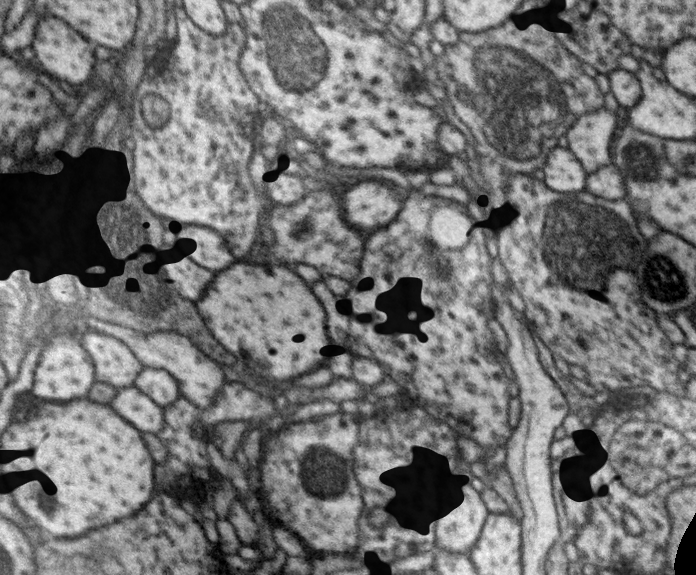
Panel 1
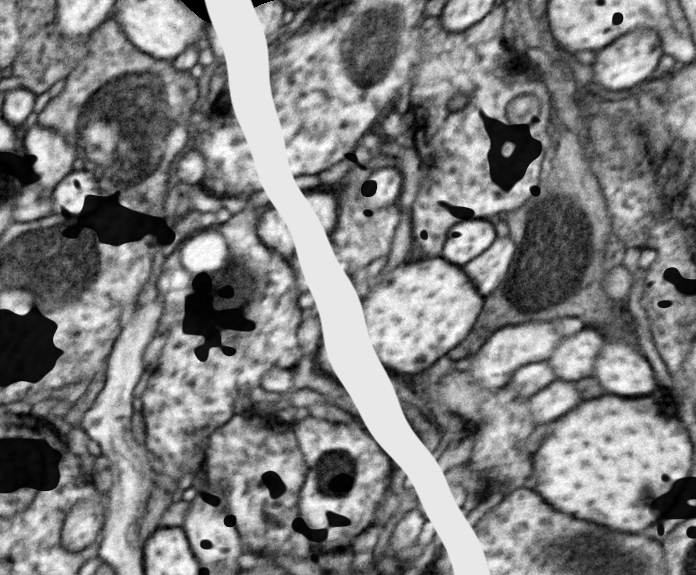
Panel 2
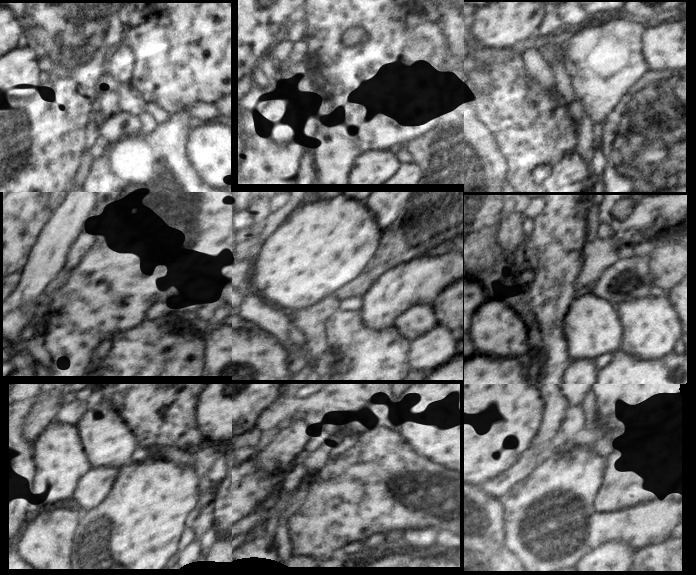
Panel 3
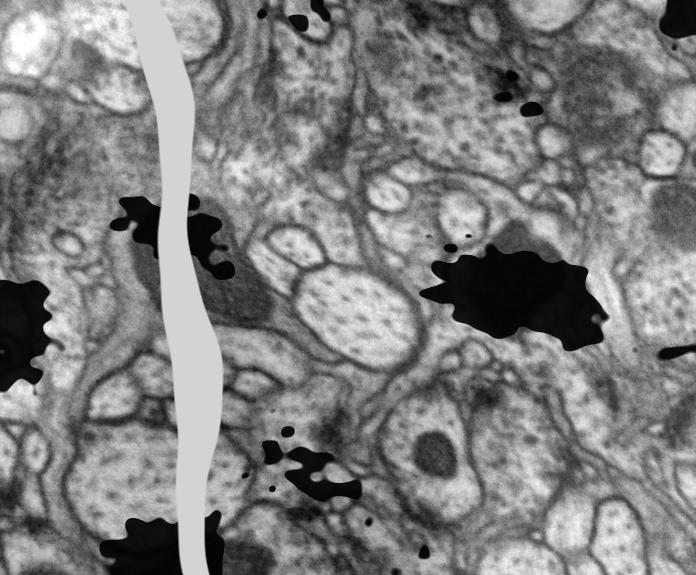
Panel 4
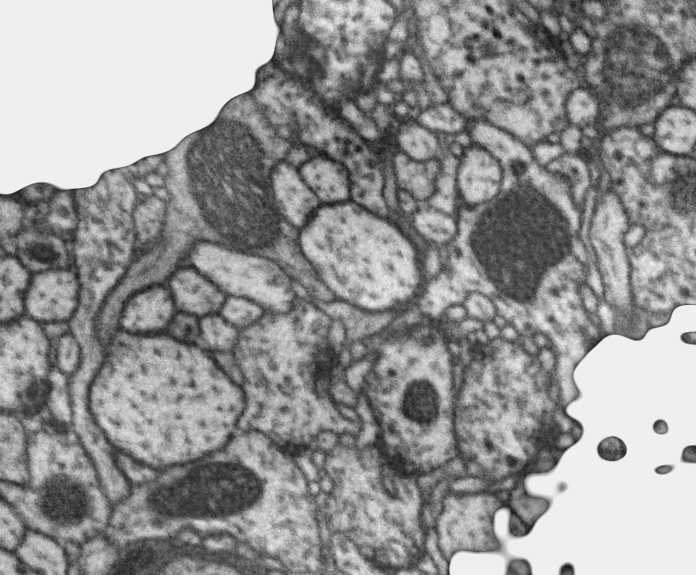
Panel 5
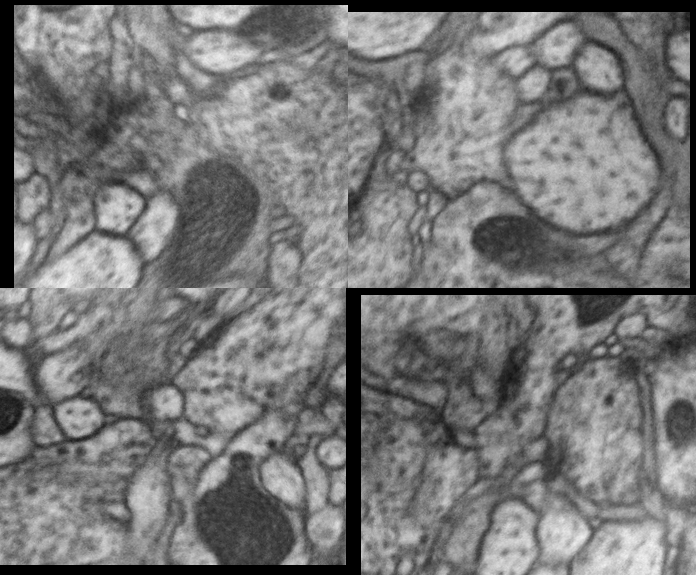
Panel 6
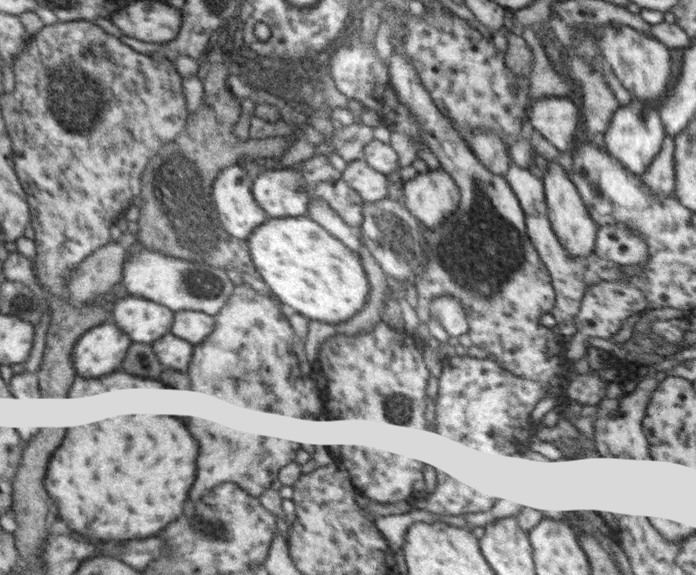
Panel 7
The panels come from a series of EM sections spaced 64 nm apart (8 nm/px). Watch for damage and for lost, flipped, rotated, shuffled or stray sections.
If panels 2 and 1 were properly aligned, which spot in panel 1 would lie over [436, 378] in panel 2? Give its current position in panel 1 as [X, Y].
[248, 385]

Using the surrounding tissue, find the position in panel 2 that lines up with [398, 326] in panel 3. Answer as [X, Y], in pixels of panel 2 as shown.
[521, 381]

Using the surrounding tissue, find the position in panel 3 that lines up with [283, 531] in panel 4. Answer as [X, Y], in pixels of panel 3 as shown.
[367, 453]

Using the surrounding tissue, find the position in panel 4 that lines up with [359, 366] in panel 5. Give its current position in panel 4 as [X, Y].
[369, 424]

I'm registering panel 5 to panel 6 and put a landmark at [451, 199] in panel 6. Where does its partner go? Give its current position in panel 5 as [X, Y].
[288, 455]

